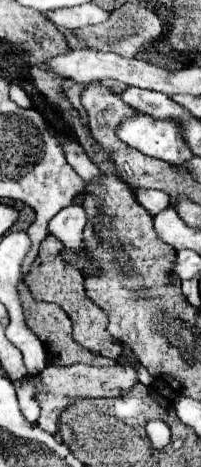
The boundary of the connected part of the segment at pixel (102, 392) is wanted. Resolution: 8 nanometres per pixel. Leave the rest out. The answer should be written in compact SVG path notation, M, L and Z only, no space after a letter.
M48 364L40 374L34 376L34 386L36 386L36 398L40 404L40 418L38 426L46 430L48 434L58 432L58 418L62 410L70 404L74 404L80 398L108 398L108 396L122 396L126 394L134 384L136 384L136 370L130 366L88 366L88 364L72 364L72 366L56 366Z

